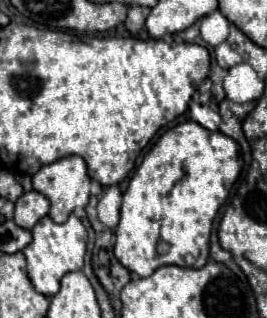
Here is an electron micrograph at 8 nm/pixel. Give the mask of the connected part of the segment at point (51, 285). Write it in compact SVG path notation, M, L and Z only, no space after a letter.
M71 214L67 218L67 222L63 222L63 224L57 224L49 216L45 216L31 228L31 234L33 234L33 240L23 250L23 254L27 258L29 280L37 292L41 292L45 296L53 296L59 290L59 280L67 272L83 268L83 256L87 250L87 230L81 224L81 220L75 214Z

